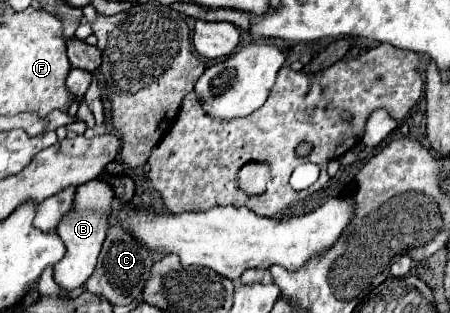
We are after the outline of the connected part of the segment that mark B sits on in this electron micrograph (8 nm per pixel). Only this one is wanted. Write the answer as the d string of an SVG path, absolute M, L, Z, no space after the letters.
M95 178L91 182L85 182L77 186L75 190L75 202L65 214L57 226L57 234L61 236L67 252L63 260L59 260L53 270L55 270L55 282L67 290L79 288L85 284L85 280L93 274L97 256L101 250L101 244L105 240L107 228L109 228L109 218L113 214L113 202L115 202L115 192L113 186L101 178Z

